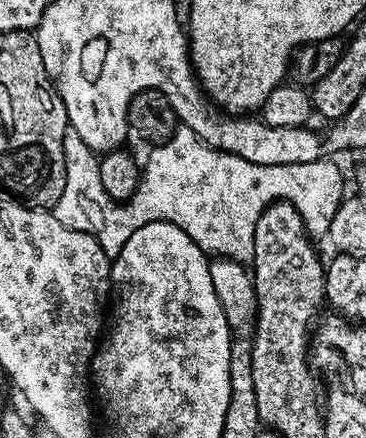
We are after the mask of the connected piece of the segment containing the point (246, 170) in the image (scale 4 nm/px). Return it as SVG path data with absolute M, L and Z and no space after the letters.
M179 125L174 135L159 146L150 150L146 164L141 167L141 178L131 198L119 204L106 194L101 187L98 175L99 159L94 151L89 150L76 136L76 132L67 129L64 136L64 160L66 161L66 183L60 200L52 207L52 213L60 224L73 230L87 230L104 248L104 252L112 260L128 244L128 236L136 232L136 228L144 228L144 224L153 222L171 222L176 224L193 240L202 253L207 256L231 258L243 264L253 263L254 233L260 216L273 202L291 202L300 212L311 239L325 239L332 228L332 216L336 216L336 208L340 208L344 197L342 191L342 174L327 160L319 160L312 164L252 164L235 154L217 150L210 146L192 128Z

